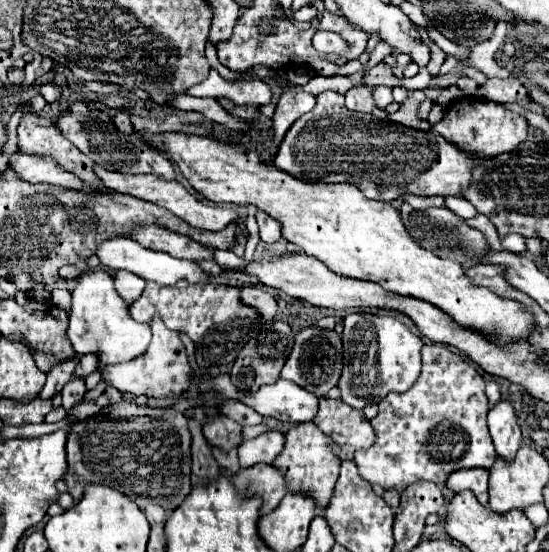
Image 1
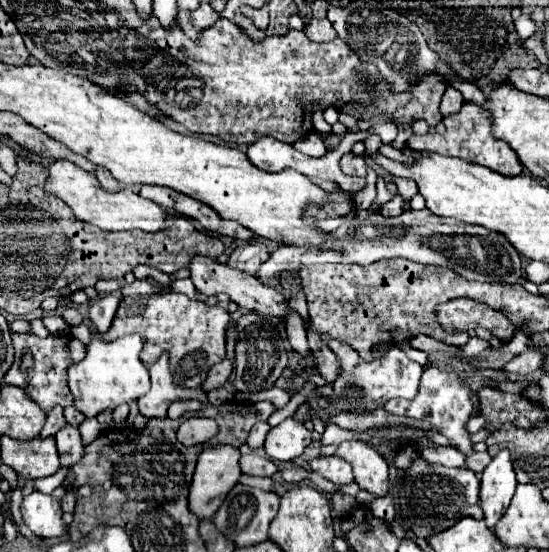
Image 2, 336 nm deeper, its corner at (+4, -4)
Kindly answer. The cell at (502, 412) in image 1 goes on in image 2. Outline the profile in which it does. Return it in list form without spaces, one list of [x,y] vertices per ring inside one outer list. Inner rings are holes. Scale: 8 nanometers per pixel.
[[[501,450],[481,474],[481,496],[479,504],[485,512],[485,522],[489,528],[505,514],[511,496],[515,492],[515,470],[511,462],[511,452]]]

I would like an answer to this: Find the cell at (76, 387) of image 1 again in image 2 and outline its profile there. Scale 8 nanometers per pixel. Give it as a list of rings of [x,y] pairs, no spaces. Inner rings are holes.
[[[63,426],[57,434],[57,450],[59,450],[59,458],[61,458],[61,466],[69,468],[73,466],[73,462],[79,462],[81,454],[83,454],[83,442],[81,442],[81,434],[77,426]]]

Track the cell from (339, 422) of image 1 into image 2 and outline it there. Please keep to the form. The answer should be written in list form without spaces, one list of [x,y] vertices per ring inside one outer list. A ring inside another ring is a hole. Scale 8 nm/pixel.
[[[351,440],[341,442],[337,446],[337,456],[345,458],[353,466],[355,482],[371,492],[373,496],[385,494],[389,490],[389,474],[387,474],[387,462],[373,446],[369,446],[363,440]]]

